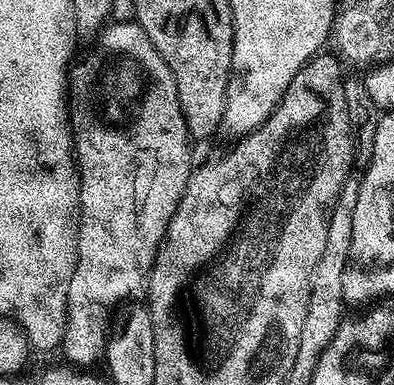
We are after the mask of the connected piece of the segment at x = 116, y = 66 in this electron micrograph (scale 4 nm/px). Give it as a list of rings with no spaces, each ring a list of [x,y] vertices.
[[[134,20],[108,24],[98,34],[99,46],[80,63],[76,64],[69,73],[69,120],[71,122],[71,144],[75,146],[75,166],[79,168],[79,254],[73,279],[69,285],[67,296],[67,327],[63,336],[61,353],[66,360],[77,367],[91,367],[95,360],[102,358],[107,352],[107,335],[113,310],[124,299],[131,299],[135,293],[144,288],[151,275],[151,268],[159,250],[159,244],[167,233],[169,223],[185,195],[185,187],[193,172],[191,165],[192,138],[187,135],[187,124],[181,111],[181,103],[177,99],[177,83],[171,68],[161,59],[161,55],[153,47],[149,35]]]

